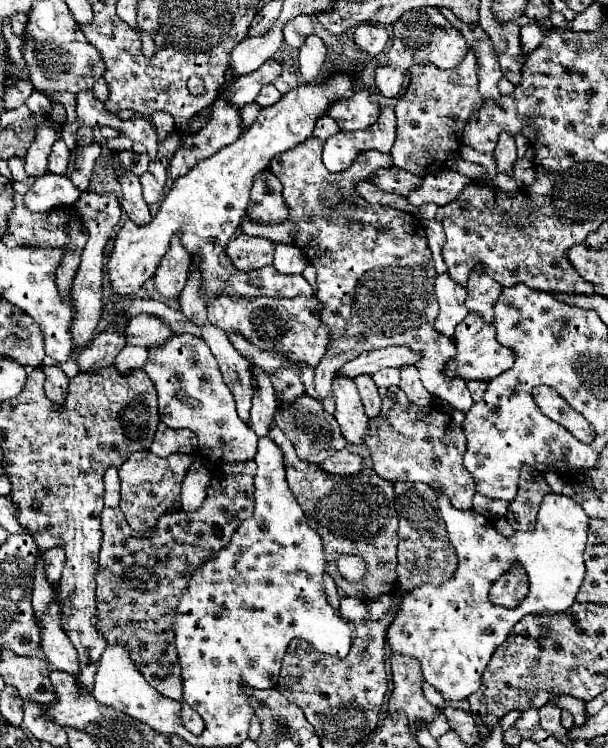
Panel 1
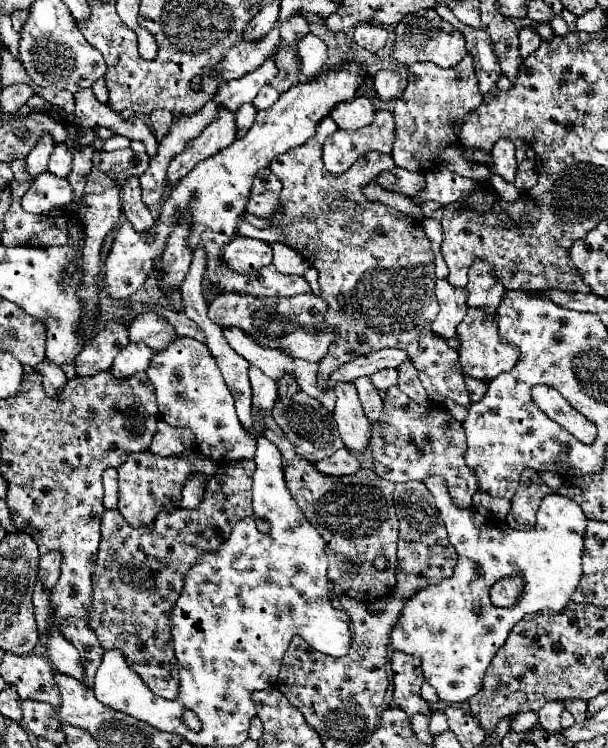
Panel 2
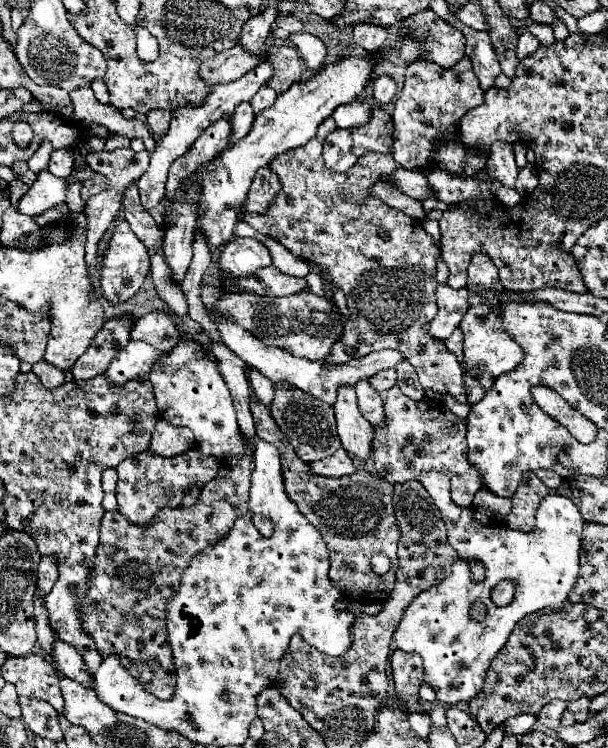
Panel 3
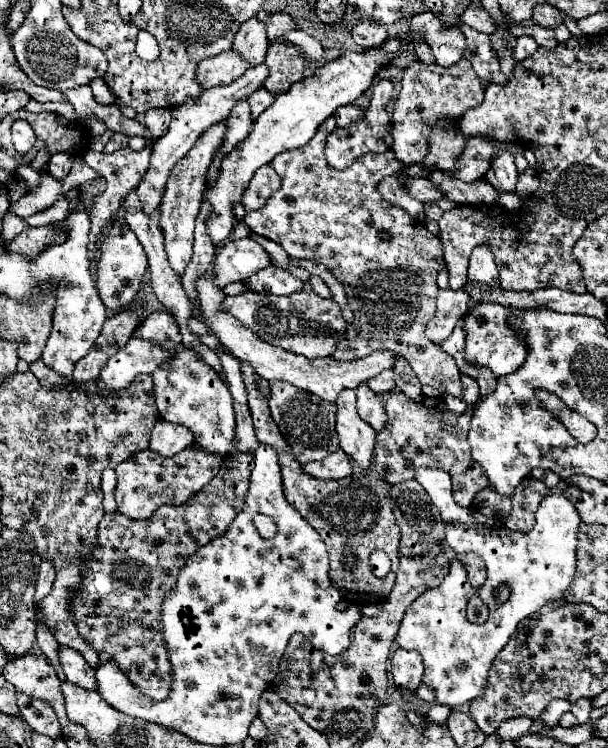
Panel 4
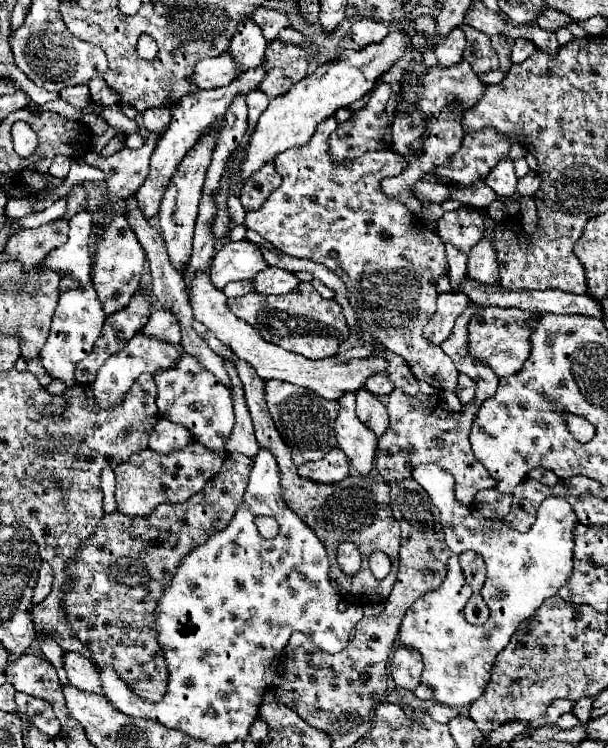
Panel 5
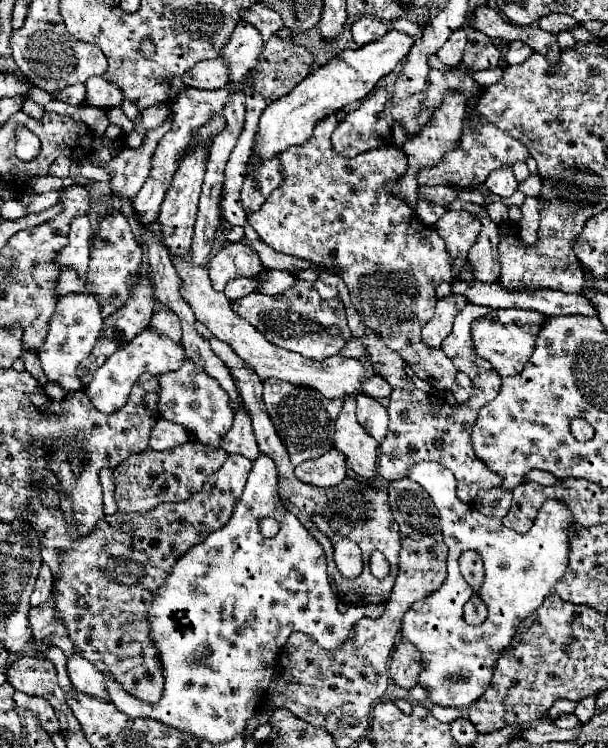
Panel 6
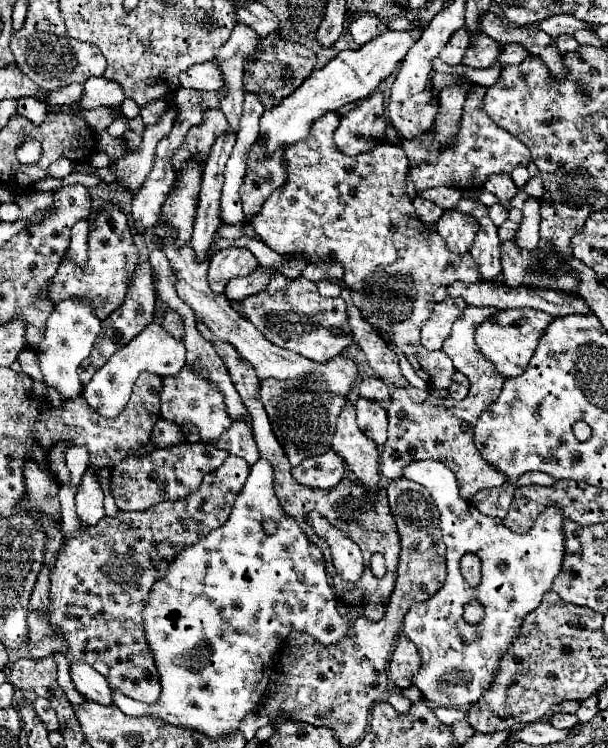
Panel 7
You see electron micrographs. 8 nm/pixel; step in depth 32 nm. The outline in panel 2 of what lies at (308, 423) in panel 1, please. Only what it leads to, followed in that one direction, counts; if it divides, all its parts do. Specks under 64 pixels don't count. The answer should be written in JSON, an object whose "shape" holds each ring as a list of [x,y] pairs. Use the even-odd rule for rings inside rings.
{"shape":[[[298,392],[292,400],[290,398],[278,398],[276,406],[272,410],[272,418],[276,420],[276,424],[282,428],[282,432],[286,434],[286,438],[294,444],[296,454],[308,462],[320,462],[328,456],[332,456],[338,448],[344,446],[340,434],[338,434],[338,426],[332,418],[332,414],[314,398],[310,398],[304,392]]]}

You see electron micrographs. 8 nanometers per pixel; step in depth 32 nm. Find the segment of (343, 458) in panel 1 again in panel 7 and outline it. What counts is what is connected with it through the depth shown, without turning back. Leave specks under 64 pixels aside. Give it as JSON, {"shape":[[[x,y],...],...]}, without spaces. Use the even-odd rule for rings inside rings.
{"shape":[[[328,450],[318,458],[306,458],[300,466],[292,468],[292,474],[300,484],[312,488],[332,488],[344,478],[344,462],[342,456]]]}

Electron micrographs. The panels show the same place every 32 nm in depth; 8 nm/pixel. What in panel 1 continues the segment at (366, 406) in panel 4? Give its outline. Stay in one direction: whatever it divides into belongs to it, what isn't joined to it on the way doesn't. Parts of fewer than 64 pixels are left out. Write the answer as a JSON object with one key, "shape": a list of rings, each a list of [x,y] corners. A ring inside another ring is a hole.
{"shape":[[[358,376],[354,378],[356,386],[358,386],[358,392],[360,392],[360,398],[362,398],[362,404],[364,404],[364,410],[368,414],[368,418],[374,418],[378,416],[380,412],[380,406],[382,406],[382,400],[380,400],[380,394],[378,394],[378,388],[376,384],[372,382],[370,376]]]}

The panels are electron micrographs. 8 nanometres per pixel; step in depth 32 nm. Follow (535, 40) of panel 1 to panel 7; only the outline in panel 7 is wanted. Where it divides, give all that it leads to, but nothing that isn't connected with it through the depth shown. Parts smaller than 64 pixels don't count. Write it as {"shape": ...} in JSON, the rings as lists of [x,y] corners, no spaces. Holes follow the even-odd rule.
{"shape":[[[508,44],[508,46],[504,46],[502,54],[498,56],[498,62],[500,64],[520,64],[528,56],[530,56],[530,52],[522,44]]]}

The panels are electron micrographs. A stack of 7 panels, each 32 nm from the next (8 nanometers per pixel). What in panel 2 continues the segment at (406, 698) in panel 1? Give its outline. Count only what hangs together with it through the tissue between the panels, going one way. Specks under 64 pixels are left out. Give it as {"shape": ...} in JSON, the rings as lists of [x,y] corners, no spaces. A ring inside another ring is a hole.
{"shape":[[[394,652],[390,658],[392,672],[394,672],[394,698],[392,706],[402,708],[408,718],[416,714],[432,716],[430,704],[420,696],[420,686],[422,686],[422,668],[418,658],[404,654],[404,652]]]}

